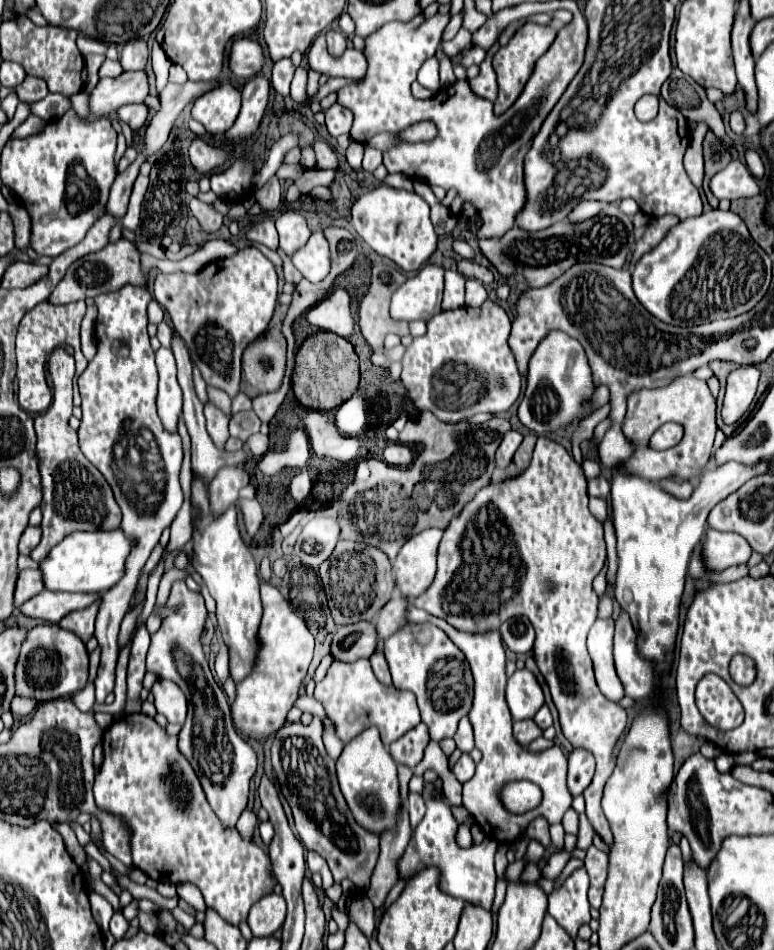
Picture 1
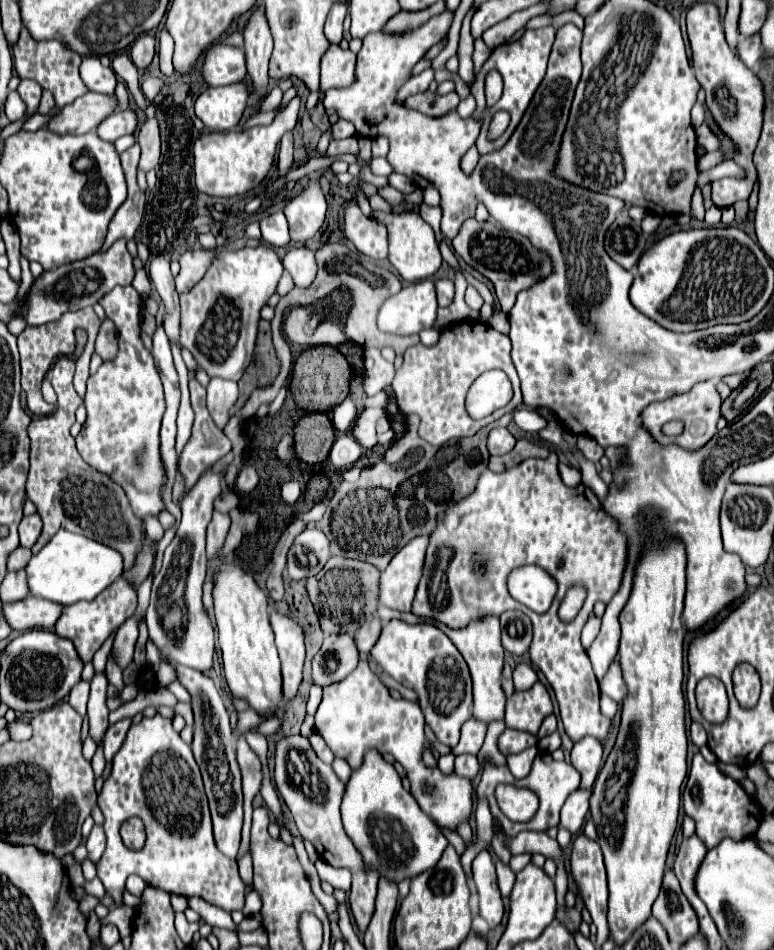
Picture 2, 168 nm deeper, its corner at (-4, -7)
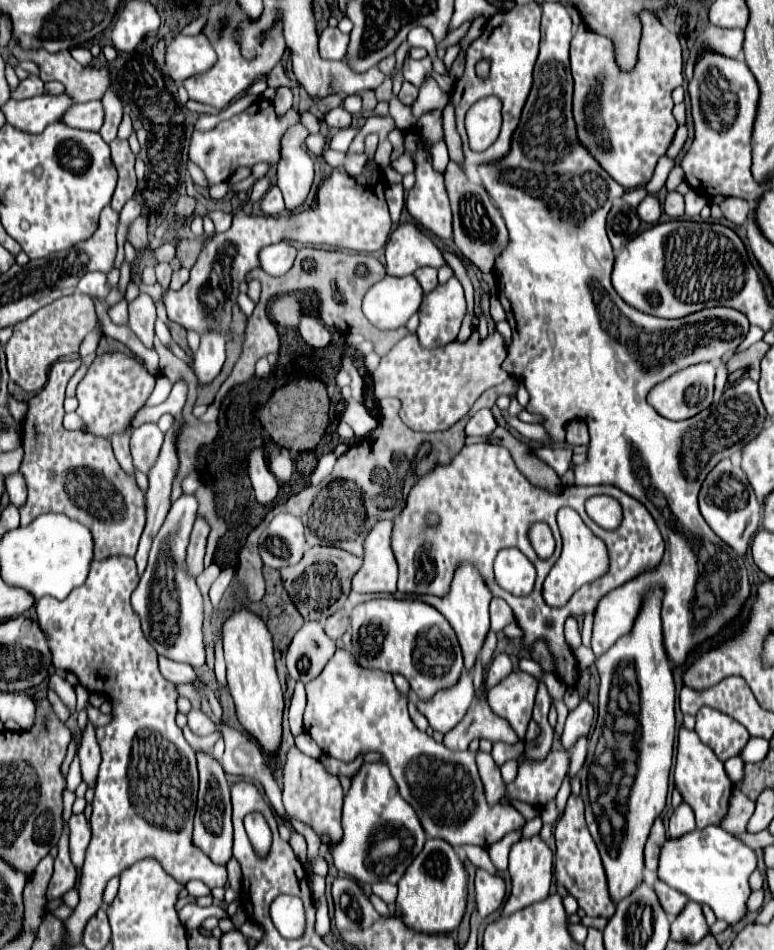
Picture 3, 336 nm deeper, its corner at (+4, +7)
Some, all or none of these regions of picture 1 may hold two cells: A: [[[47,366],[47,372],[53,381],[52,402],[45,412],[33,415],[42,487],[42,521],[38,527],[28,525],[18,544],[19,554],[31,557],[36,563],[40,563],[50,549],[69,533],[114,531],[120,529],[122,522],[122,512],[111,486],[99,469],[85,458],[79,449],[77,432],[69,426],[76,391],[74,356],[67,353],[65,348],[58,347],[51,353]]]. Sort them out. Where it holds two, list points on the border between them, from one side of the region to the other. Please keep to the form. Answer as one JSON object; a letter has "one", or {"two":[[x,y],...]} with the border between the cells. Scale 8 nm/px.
{"A":{"two":[[40,526],[40,539],[28,555]]}}

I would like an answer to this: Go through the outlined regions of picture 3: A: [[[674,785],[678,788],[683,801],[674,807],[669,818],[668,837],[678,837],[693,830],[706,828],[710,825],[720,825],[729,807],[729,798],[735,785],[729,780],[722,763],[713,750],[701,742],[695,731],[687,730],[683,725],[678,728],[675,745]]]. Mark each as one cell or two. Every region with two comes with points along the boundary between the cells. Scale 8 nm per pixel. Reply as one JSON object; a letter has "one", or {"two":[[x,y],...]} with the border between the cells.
{"A":{"two":[[683,801],[692,810],[696,828]]}}

